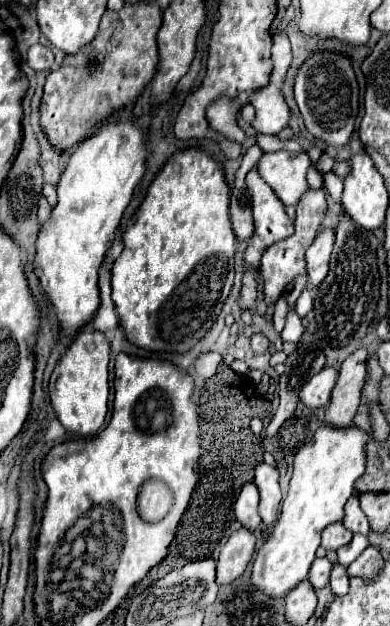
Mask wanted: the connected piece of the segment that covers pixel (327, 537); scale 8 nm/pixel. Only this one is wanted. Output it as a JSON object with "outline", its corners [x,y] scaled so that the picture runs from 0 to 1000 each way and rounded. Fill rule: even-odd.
{"outline":[[[877,834],[836,840],[826,850],[826,872],[836,879],[867,879],[867,875],[887,872],[897,863],[903,863],[903,850],[892,850]]]}

